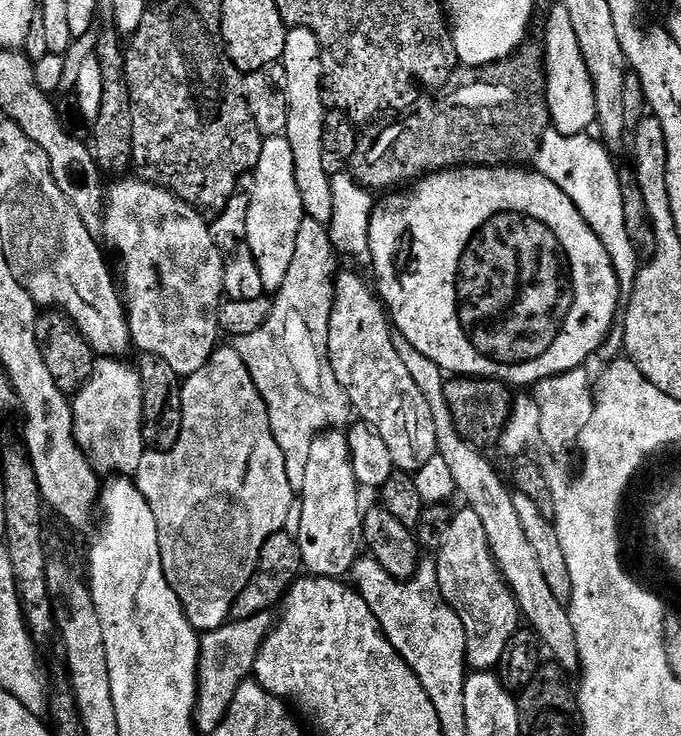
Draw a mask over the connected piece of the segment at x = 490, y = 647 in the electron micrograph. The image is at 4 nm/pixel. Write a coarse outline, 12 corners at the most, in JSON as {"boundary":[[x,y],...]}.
{"boundary":[[467,506],[434,556],[462,618],[467,667],[490,672],[521,627],[486,529]]}

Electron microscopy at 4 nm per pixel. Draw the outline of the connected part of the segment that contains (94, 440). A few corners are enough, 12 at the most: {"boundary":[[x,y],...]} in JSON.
{"boundary":[[97,359],[71,401],[76,443],[101,473],[142,462],[144,391]]}

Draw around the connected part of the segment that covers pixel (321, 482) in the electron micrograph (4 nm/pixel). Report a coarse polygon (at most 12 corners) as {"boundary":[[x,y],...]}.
{"boundary":[[320,433],[298,537],[311,575],[344,578],[365,542],[347,435]]}

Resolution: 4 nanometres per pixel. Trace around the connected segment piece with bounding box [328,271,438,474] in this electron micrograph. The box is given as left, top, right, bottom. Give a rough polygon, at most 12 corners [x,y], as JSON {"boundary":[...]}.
{"boundary":[[341,271],[328,353],[355,415],[415,474],[434,418],[384,301]]}

